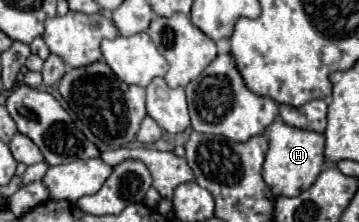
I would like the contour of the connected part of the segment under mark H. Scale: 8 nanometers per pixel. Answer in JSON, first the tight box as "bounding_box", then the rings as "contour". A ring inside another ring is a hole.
{"bounding_box":[262,118,324,196],"contour":[[[280,118],[272,122],[268,128],[268,152],[266,152],[266,162],[262,166],[262,178],[272,190],[272,194],[278,196],[300,196],[300,192],[308,190],[318,174],[322,172],[324,166],[324,134],[310,132],[310,130],[300,130],[290,124],[284,124]]]}

